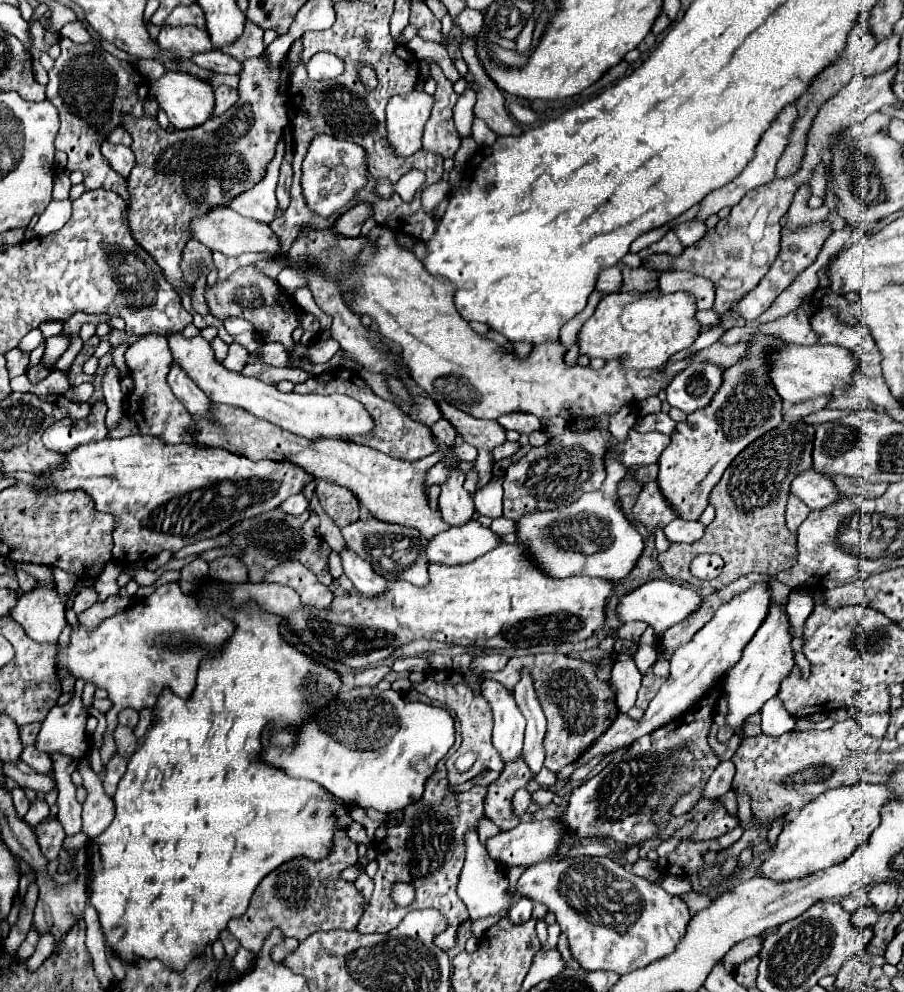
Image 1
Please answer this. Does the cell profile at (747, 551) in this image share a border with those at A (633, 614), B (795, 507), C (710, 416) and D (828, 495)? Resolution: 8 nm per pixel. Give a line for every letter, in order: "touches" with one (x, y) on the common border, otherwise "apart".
A: touches (681, 582)
B: touches (784, 517)
C: touches (738, 455)
D: touches (795, 477)

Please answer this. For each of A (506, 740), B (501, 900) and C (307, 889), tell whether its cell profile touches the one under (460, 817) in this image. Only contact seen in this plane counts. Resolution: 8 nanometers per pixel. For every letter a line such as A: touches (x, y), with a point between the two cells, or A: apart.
A: apart
B: touches (460, 872)
C: touches (361, 917)

